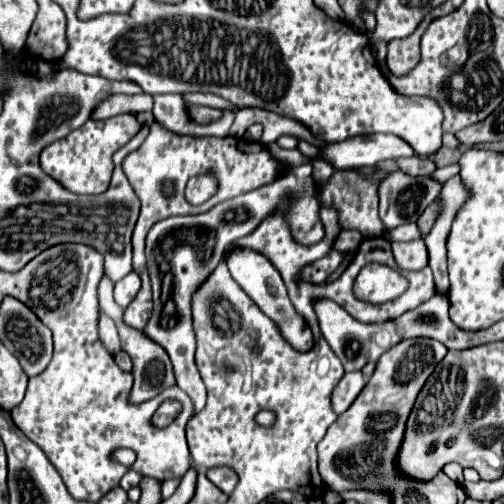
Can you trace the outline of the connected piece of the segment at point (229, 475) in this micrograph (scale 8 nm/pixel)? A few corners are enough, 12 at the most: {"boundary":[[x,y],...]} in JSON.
{"boundary":[[212,467],[206,477],[226,495],[238,485],[230,467]]}

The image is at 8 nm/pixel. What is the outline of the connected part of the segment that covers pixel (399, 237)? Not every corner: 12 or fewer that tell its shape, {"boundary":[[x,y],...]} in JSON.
{"boundary":[[416,223],[390,229],[392,241],[414,241],[422,237]]}

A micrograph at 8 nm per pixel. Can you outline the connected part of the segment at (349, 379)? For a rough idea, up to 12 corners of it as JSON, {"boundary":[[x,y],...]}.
{"boundary":[[360,371],[346,373],[332,393],[332,407],[344,413],[364,387]]}

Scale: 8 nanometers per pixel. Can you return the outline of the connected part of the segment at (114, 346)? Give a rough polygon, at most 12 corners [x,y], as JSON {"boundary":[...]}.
{"boundary":[[100,315],[100,339],[112,355],[120,351],[116,325]]}

